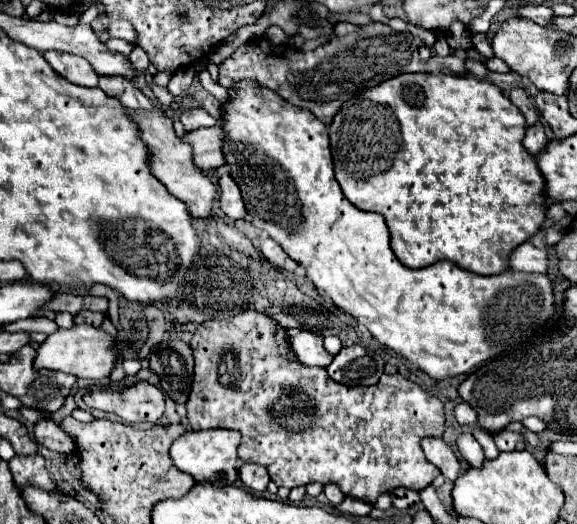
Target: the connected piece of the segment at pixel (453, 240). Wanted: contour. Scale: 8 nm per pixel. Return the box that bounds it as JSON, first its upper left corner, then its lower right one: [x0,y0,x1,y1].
[330,74,546,276]

